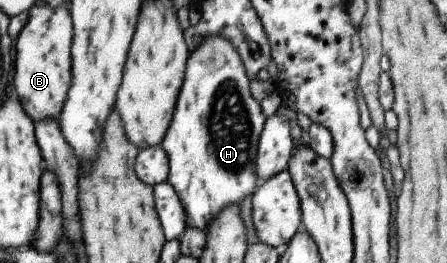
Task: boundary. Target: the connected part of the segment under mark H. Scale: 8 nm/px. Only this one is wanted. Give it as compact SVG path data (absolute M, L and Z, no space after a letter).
M206 37L198 46L189 51L185 60L185 71L183 72L183 79L181 80L181 87L177 94L177 101L173 108L173 117L168 123L166 132L162 137L160 146L166 153L168 159L169 171L167 172L167 179L165 180L172 186L174 192L178 195L182 208L185 212L185 223L188 227L194 227L198 230L205 232L205 226L213 221L214 217L217 217L219 210L225 209L228 205L238 205L244 196L250 194L256 190L257 178L255 175L255 154L257 153L257 142L259 134L262 132L262 127L265 124L265 117L260 111L259 102L256 102L249 91L249 78L246 76L242 61L236 49L232 46L230 41L227 41L224 37Z

